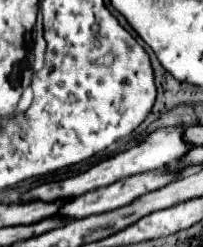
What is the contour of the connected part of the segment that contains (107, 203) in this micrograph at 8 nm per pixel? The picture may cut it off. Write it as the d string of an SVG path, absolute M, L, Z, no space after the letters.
M162 169L158 173L142 173L126 177L108 187L84 193L82 197L74 197L74 201L64 203L56 215L62 217L64 221L78 221L90 215L100 215L132 203L136 197L174 181L178 175L180 173L168 173Z

